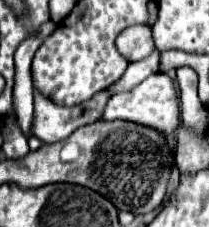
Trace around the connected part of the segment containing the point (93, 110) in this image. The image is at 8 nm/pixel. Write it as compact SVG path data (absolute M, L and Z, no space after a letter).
M39 89L35 91L35 121L33 121L33 135L43 143L57 143L67 139L75 129L95 123L103 117L105 105L109 101L107 91L95 93L95 97L87 99L81 105L59 105L51 101L51 97L43 97Z

